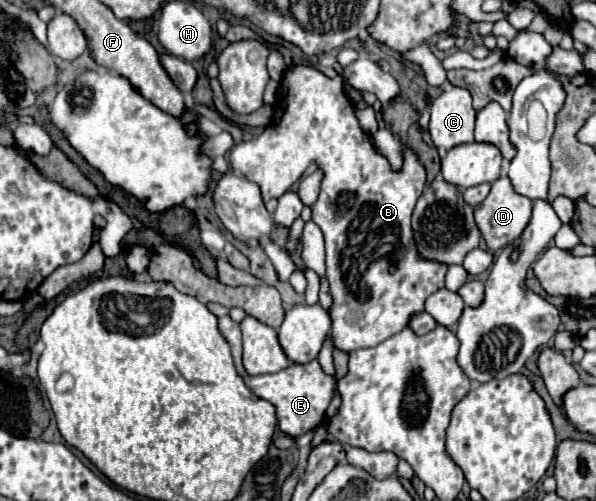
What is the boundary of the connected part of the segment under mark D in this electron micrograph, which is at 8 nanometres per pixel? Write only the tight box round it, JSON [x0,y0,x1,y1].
[474,160,532,251]

